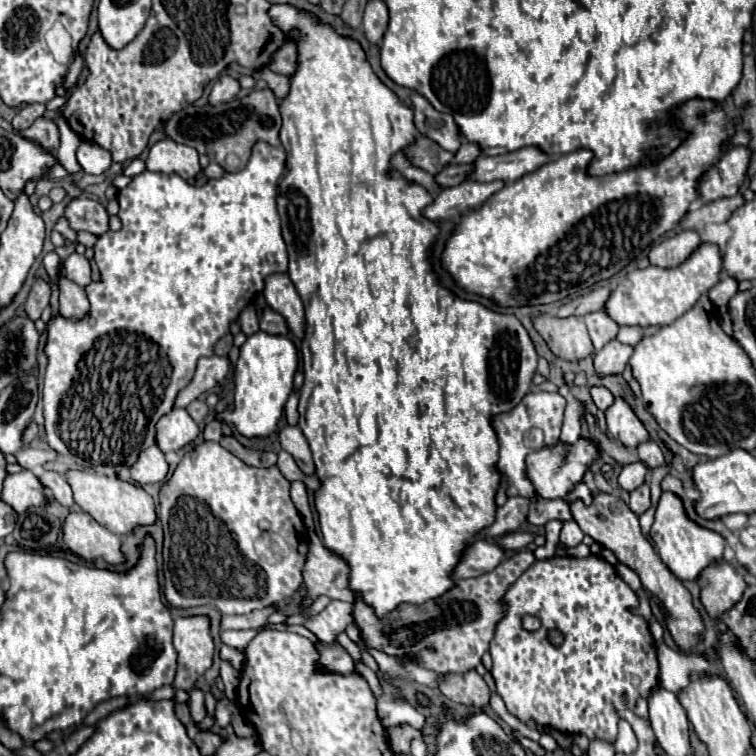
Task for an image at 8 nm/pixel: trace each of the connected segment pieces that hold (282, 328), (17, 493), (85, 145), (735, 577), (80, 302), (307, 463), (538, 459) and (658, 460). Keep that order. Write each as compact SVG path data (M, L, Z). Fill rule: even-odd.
M271 308L263 310L259 324L261 324L261 330L267 330L267 334L283 334L283 336L287 336L287 332L289 332L285 318L281 314L277 314L275 310L271 310Z
M29 470L17 472L17 474L9 474L3 482L3 500L13 506L15 512L23 512L29 510L31 506L47 506L49 502L53 502L53 498L45 496L43 492L43 484L37 480L37 476Z
M81 142L77 150L77 162L87 174L103 174L113 164L111 154L93 142Z
M725 562L711 564L703 570L701 578L701 602L711 616L719 616L729 610L743 594L745 580L737 574L737 570Z
M59 278L59 304L61 304L61 316L79 320L87 318L89 314L89 302L87 302L87 292L83 286L77 286L69 278Z
M285 426L279 432L279 440L281 440L281 448L295 458L297 466L305 474L315 472L315 464L313 464L313 458L311 458L311 448L307 446L307 440L303 438L303 432L297 426Z
M581 436L575 444L567 444L567 442L559 440L553 446L543 446L541 450L531 452L525 460L525 464L527 464L525 474L527 474L529 482L535 486L535 494L541 498L549 498L549 500L561 498L567 504L581 500L585 506L591 506L591 502L597 494L597 488L589 488L583 480L583 476L585 476L587 468L599 460L599 456L601 456L601 452L595 446L593 438L589 438L589 436Z
M649 440L649 442L641 444L641 446L637 448L637 456L639 456L639 460L641 460L649 470L659 468L659 466L663 466L663 464L665 464L663 452L661 452L661 448L659 448L653 440Z

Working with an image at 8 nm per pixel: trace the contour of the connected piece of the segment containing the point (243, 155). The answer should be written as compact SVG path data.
M269 88L253 90L249 96L241 100L233 98L231 102L219 106L211 106L211 104L187 106L163 122L163 134L167 138L179 144L187 144L195 148L199 154L207 154L213 162L219 162L223 168L225 168L225 158L229 154L235 154L241 160L241 164L245 164L249 160L251 146L257 140L263 140L271 146L281 146L279 130L281 130L279 102Z

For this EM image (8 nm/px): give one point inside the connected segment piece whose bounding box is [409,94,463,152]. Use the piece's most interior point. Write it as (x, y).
(440, 127)

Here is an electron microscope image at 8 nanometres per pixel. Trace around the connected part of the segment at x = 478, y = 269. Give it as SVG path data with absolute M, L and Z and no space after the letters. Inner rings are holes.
M689 100L677 108L677 118L679 124L689 132L689 140L685 140L671 156L655 164L595 178L587 176L585 172L591 152L577 150L543 164L535 172L525 174L515 182L505 184L499 192L487 198L479 210L473 210L461 218L445 242L441 266L467 294L483 296L497 306L507 308L551 304L611 278L667 230L679 224L689 204L697 198L699 176L719 160L721 144L735 130L733 124L725 122L723 106L707 100Z

